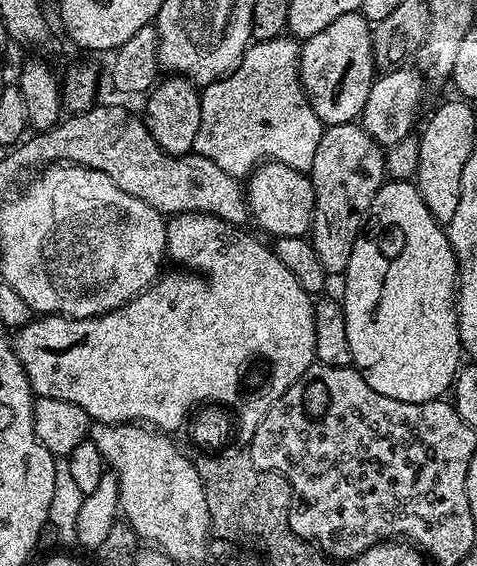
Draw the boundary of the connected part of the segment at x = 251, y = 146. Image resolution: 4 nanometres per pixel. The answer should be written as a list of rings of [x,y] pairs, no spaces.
[[[289,37],[254,42],[246,47],[245,56],[240,63],[228,75],[206,84],[200,94],[200,125],[193,142],[194,154],[215,161],[219,169],[238,177],[248,176],[254,167],[266,161],[282,163],[296,171],[308,172],[313,164],[315,149],[319,149],[323,124],[315,109],[311,109],[309,99],[305,95],[297,64],[298,58],[298,44]]]

